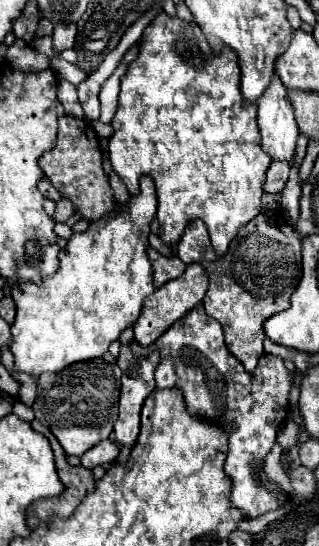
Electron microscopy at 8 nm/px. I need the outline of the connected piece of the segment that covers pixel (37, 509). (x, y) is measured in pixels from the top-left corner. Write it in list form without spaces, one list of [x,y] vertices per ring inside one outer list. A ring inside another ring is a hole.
[[[38,420],[32,422],[32,428],[36,432],[40,432],[42,436],[48,438],[52,450],[54,450],[54,458],[56,458],[56,470],[58,470],[58,476],[64,484],[64,490],[60,496],[56,498],[46,498],[46,500],[36,500],[28,506],[28,528],[34,530],[34,522],[32,522],[32,516],[36,516],[40,522],[48,522],[52,520],[54,516],[60,516],[60,518],[68,518],[72,514],[72,510],[84,500],[84,496],[88,492],[94,490],[96,486],[96,480],[92,478],[92,472],[86,470],[84,466],[70,466],[64,458],[64,450],[62,446],[58,444],[58,440],[54,438],[54,434],[42,426]]]

